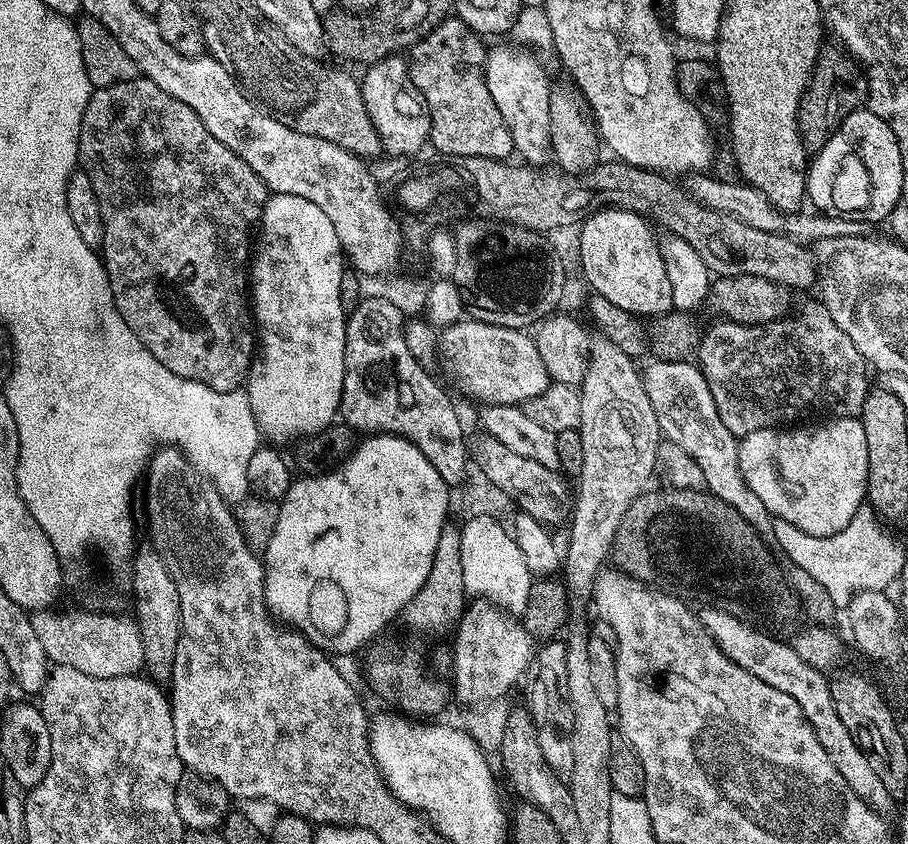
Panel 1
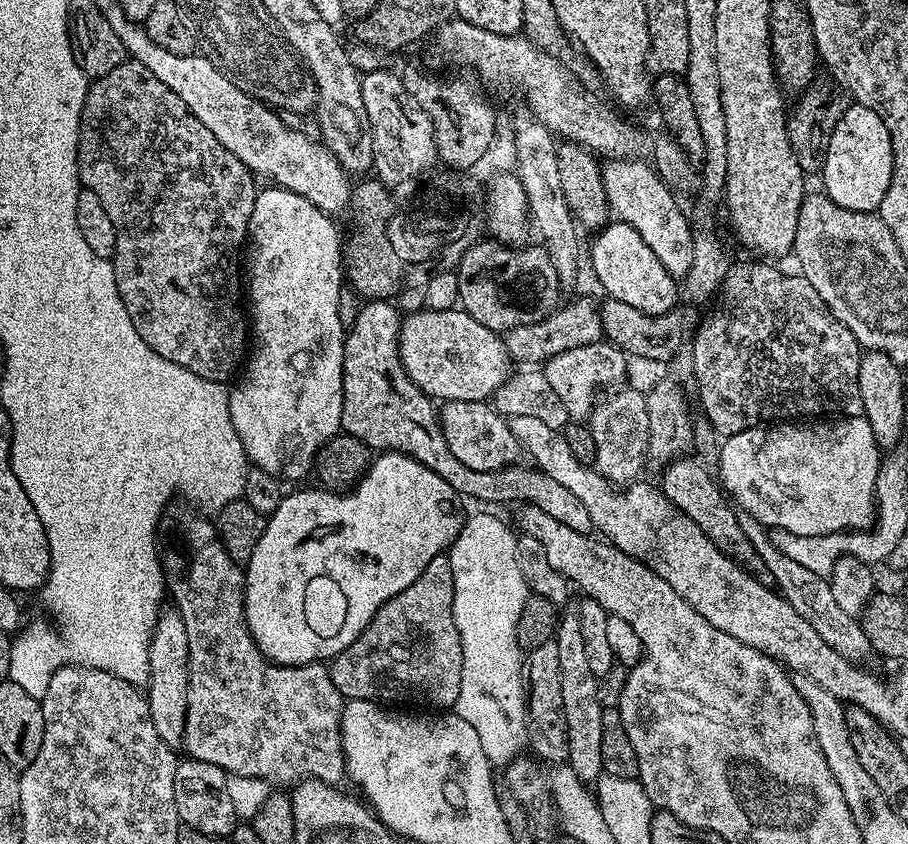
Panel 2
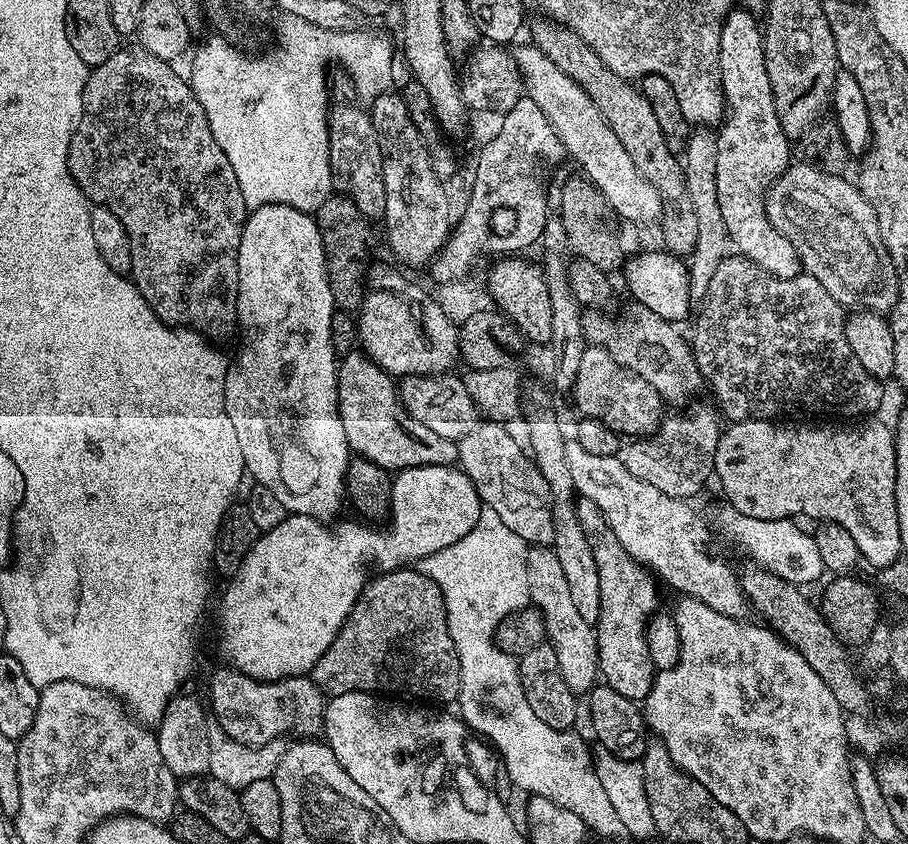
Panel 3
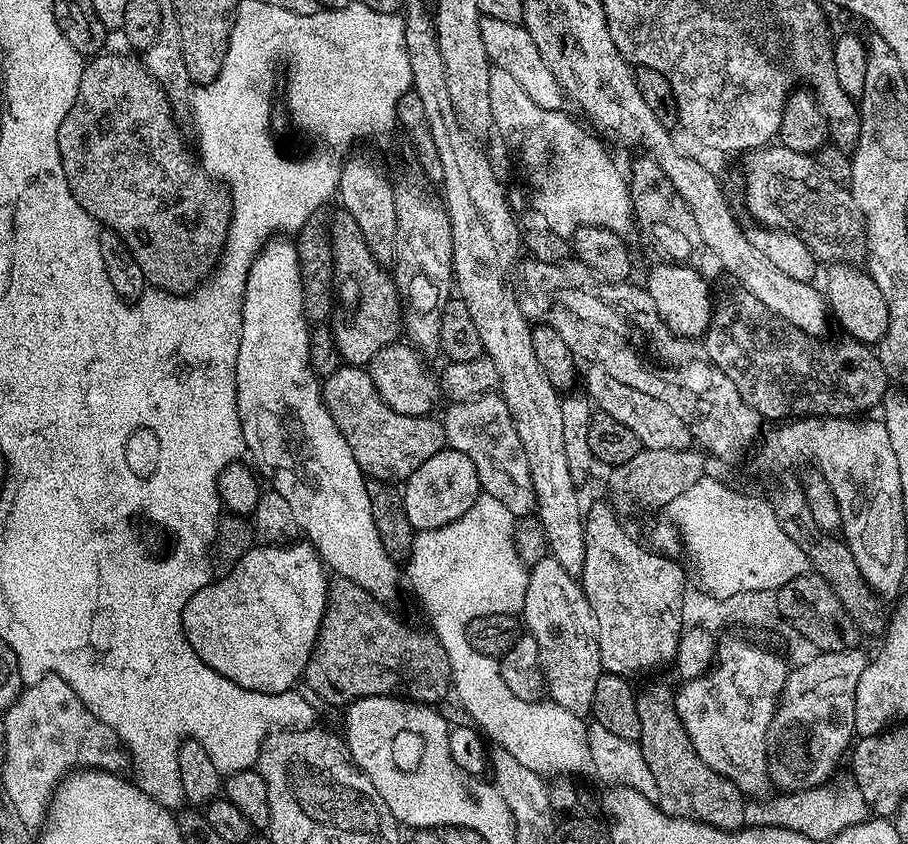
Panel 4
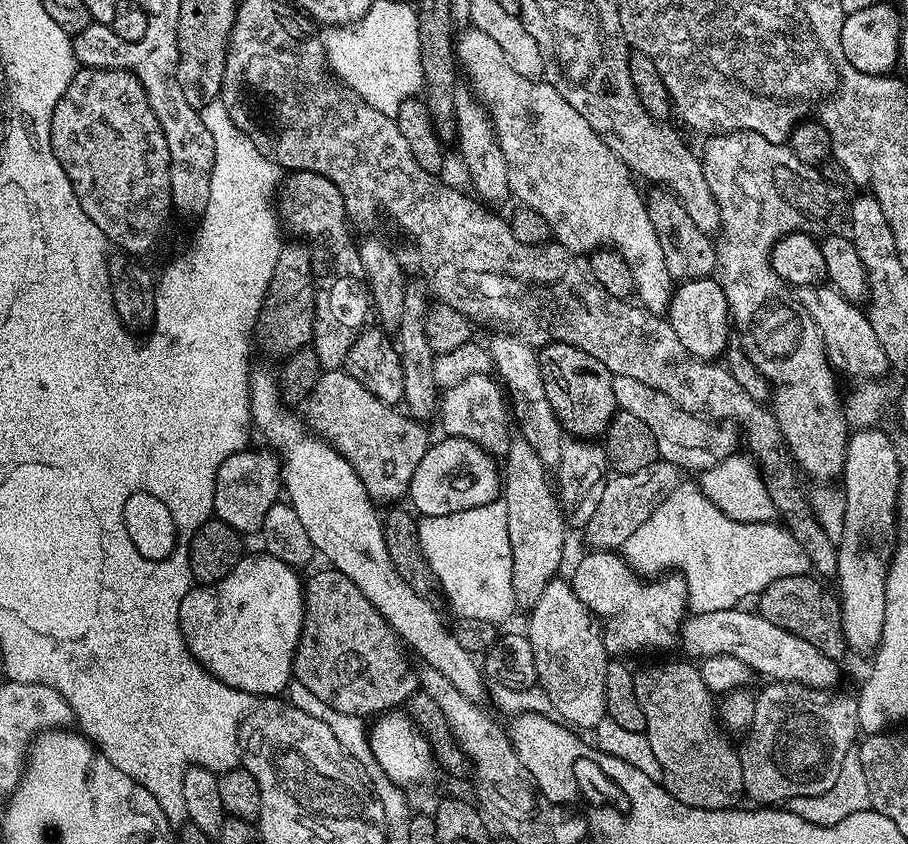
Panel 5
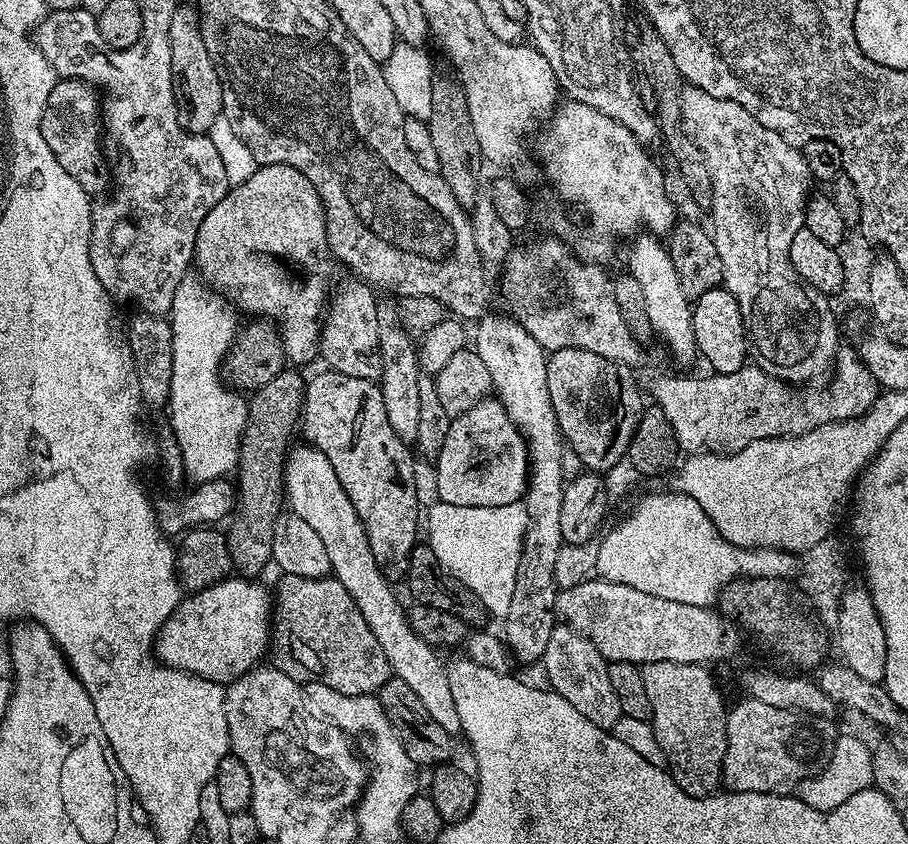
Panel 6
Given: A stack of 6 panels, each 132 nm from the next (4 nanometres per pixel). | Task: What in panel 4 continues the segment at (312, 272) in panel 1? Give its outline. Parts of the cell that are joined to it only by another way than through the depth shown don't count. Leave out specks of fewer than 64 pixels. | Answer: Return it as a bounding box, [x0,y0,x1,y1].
[236,238,402,602]

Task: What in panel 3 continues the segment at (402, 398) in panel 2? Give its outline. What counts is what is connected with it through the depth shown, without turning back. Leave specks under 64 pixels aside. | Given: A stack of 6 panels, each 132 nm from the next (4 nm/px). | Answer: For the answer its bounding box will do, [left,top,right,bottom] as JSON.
[336,351,660,702]

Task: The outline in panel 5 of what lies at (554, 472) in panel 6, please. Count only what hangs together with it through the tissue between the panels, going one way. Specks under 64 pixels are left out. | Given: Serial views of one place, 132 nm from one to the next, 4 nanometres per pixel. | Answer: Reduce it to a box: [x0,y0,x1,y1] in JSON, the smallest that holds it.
[502,438,566,610]

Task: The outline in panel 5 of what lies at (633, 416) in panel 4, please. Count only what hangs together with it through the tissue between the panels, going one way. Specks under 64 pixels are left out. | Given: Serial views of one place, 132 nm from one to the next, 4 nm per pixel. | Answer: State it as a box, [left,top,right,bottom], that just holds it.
[613,376,732,474]

